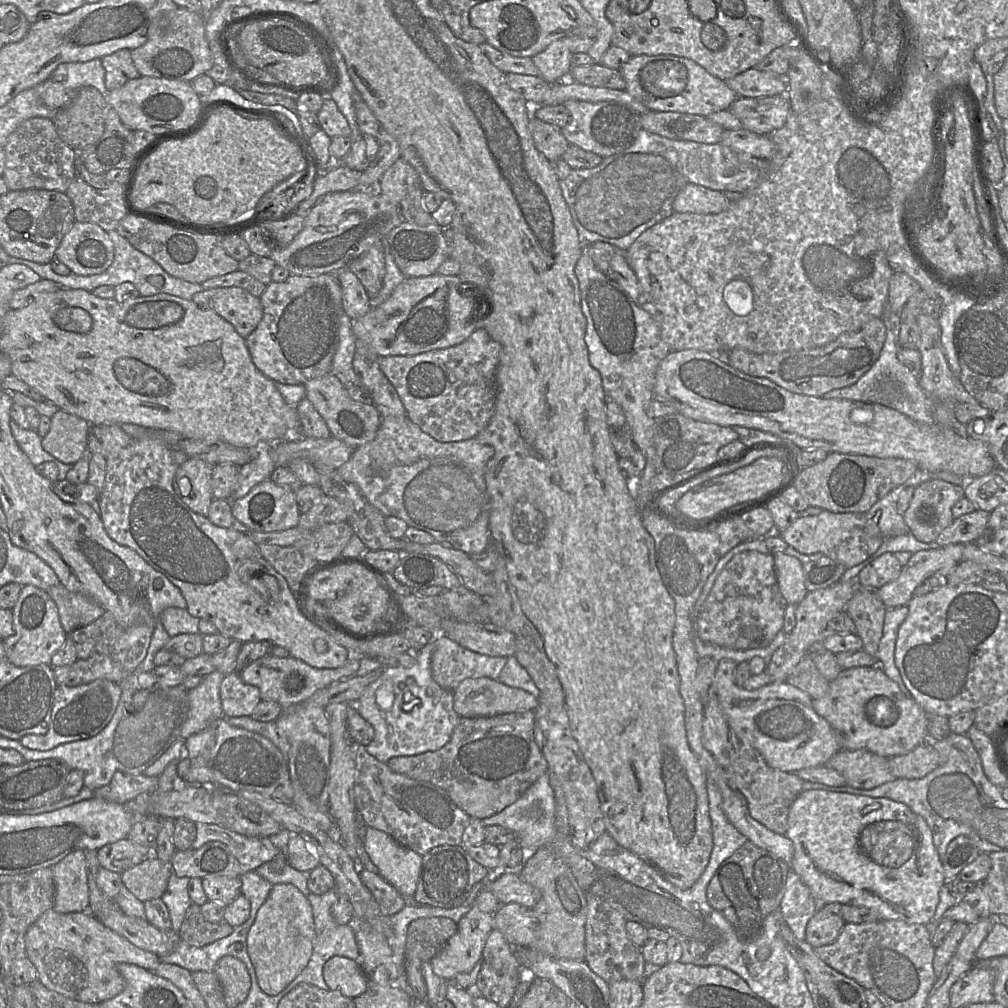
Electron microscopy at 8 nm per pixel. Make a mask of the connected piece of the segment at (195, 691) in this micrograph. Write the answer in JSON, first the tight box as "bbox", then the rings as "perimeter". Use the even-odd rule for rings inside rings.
{"bbox":[180,670,225,740],"perimeter":[[[215,670],[203,676],[201,683],[189,690],[190,709],[182,726],[180,739],[186,740],[206,729],[215,720],[225,717],[220,698],[220,686],[224,676]]]}

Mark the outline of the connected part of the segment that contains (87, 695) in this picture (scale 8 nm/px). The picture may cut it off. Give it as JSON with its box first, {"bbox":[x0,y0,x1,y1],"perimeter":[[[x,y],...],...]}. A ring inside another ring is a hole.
{"bbox":[19,679,120,751],"perimeter":[[[98,679],[75,687],[58,685],[48,731],[43,735],[25,735],[19,742],[28,749],[47,751],[61,744],[91,738],[109,723],[117,709],[120,697],[120,684],[109,680]]]}

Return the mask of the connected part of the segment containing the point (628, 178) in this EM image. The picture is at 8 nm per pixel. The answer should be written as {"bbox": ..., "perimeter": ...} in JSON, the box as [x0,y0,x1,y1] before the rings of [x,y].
{"bbox":[559,128,768,251],"perimeter":[[[642,128],[634,143],[626,150],[618,154],[603,158],[601,164],[594,168],[572,169],[568,177],[564,180],[561,180],[559,183],[564,200],[566,201],[571,213],[573,223],[583,242],[587,245],[594,244],[595,242],[607,242],[616,246],[621,251],[627,251],[633,242],[643,232],[668,218],[674,213],[673,202],[685,185],[692,183],[717,191],[747,192],[757,186],[762,180],[764,180],[768,175],[768,171],[768,160],[738,152],[720,143],[707,144],[688,140],[672,140],[658,134],[648,132]]]}

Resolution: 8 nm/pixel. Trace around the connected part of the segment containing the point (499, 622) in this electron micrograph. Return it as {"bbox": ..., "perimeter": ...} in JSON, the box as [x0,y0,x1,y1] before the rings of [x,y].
{"bbox":[482,555,565,706],"perimeter":[[[500,555],[496,568],[491,575],[496,587],[496,594],[492,597],[482,597],[488,605],[489,622],[514,634],[516,638],[514,656],[539,688],[539,703],[546,706],[565,706],[565,694],[556,669],[546,655],[541,635],[522,611],[516,590],[510,582],[505,560]]]}

